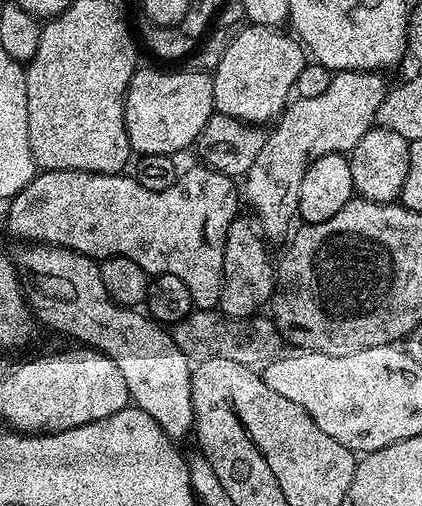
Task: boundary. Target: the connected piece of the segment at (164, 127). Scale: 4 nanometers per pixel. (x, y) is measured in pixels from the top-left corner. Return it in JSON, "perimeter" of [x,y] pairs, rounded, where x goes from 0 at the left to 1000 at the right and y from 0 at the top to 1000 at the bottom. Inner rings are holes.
{"perimeter":[[[329,132],[318,138],[308,158],[308,178],[299,184],[294,235],[308,277],[310,296],[320,304],[400,302],[422,306],[429,294],[462,285],[483,259],[493,235],[509,221],[505,204],[505,156],[495,142],[382,144],[374,136]]]}

